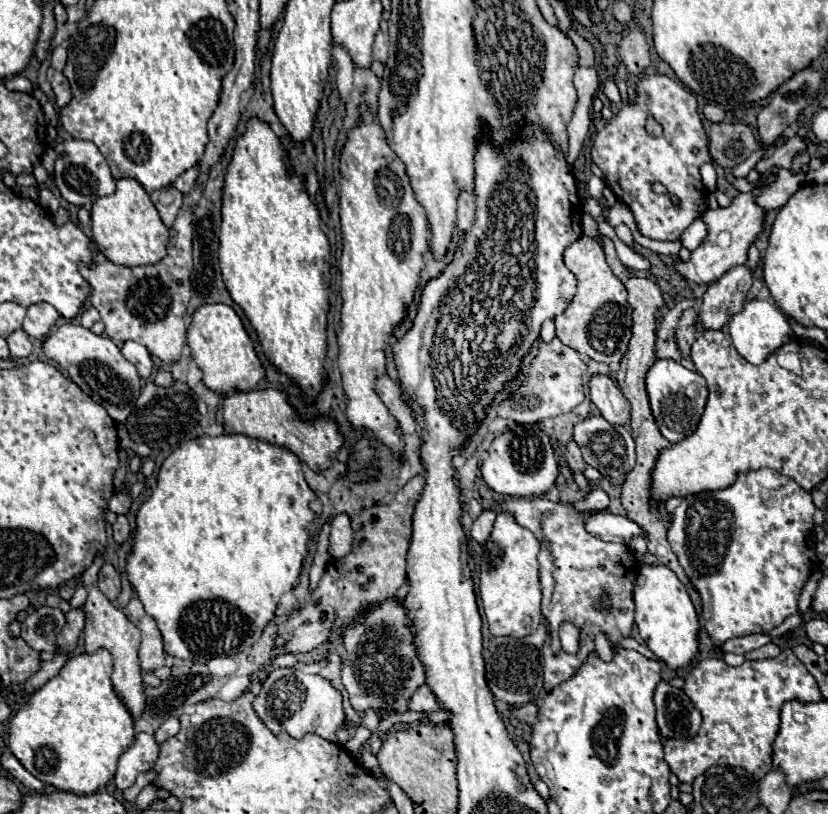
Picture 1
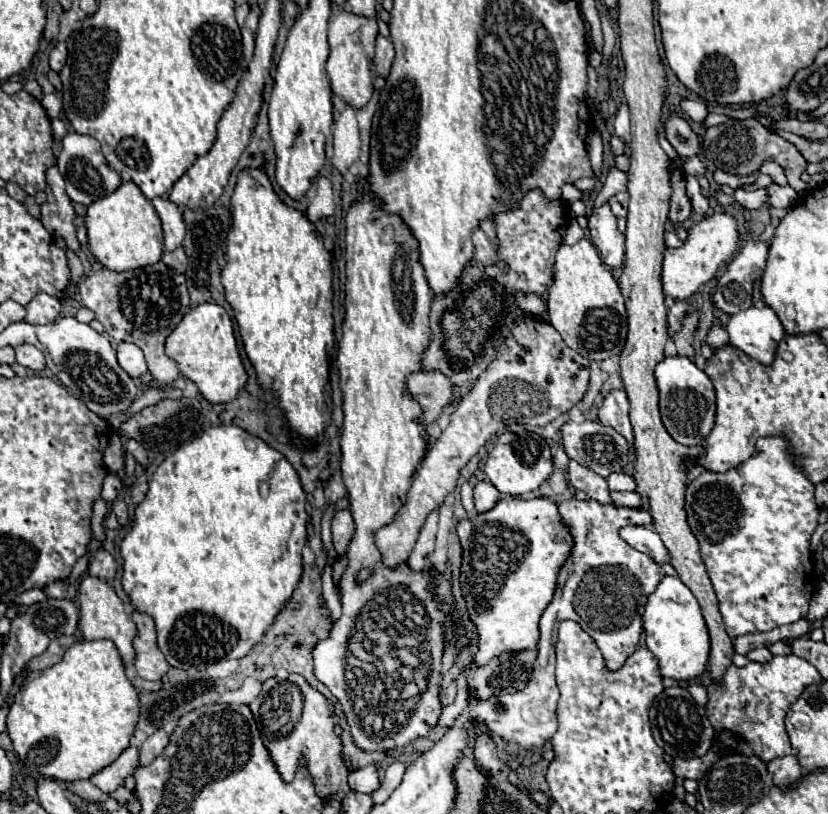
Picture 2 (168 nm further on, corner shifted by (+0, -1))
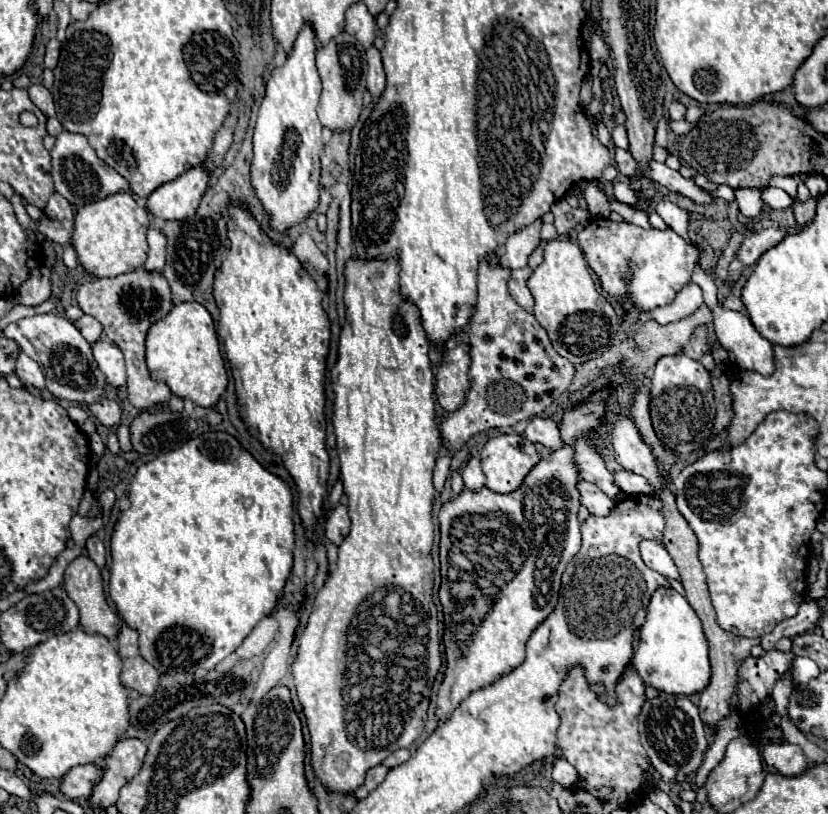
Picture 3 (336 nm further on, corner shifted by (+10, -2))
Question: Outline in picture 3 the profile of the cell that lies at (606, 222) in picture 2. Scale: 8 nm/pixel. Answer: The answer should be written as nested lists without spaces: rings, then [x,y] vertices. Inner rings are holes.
[[[594,218],[578,234],[578,244],[586,256],[588,266],[600,280],[602,290],[618,300],[630,300],[638,310],[654,310],[670,304],[676,294],[690,284],[692,270],[700,258],[694,244],[686,244],[674,230],[640,228],[628,222],[612,222],[608,218]]]

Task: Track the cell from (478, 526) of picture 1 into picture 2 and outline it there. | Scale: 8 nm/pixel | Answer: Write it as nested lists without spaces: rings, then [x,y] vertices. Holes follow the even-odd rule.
[[[480,481],[480,483],[474,487],[476,513],[486,513],[486,511],[490,511],[498,501],[500,501],[498,489],[494,489],[494,485],[490,485],[488,481]]]

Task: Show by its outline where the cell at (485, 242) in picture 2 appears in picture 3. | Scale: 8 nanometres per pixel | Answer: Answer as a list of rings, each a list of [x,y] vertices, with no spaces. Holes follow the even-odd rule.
[[[482,262],[478,268],[478,304],[470,320],[472,390],[460,410],[440,424],[440,436],[450,450],[458,450],[472,434],[488,428],[508,428],[542,414],[574,378],[574,364],[560,358],[548,342],[546,330],[508,294],[510,270]]]

